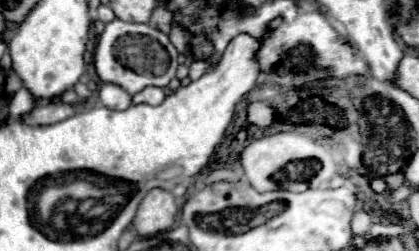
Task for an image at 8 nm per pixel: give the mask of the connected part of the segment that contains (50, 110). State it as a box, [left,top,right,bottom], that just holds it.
[21,100,75,126]

